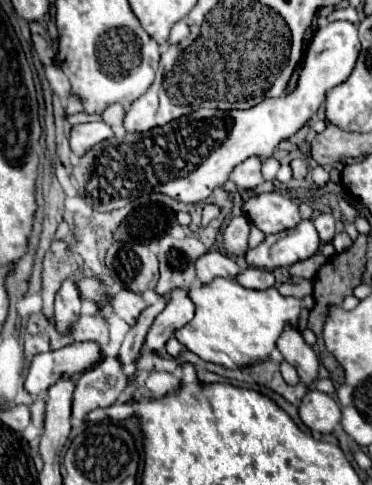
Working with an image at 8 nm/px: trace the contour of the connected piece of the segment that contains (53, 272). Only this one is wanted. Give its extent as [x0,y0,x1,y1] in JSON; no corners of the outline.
[42,241,72,321]

